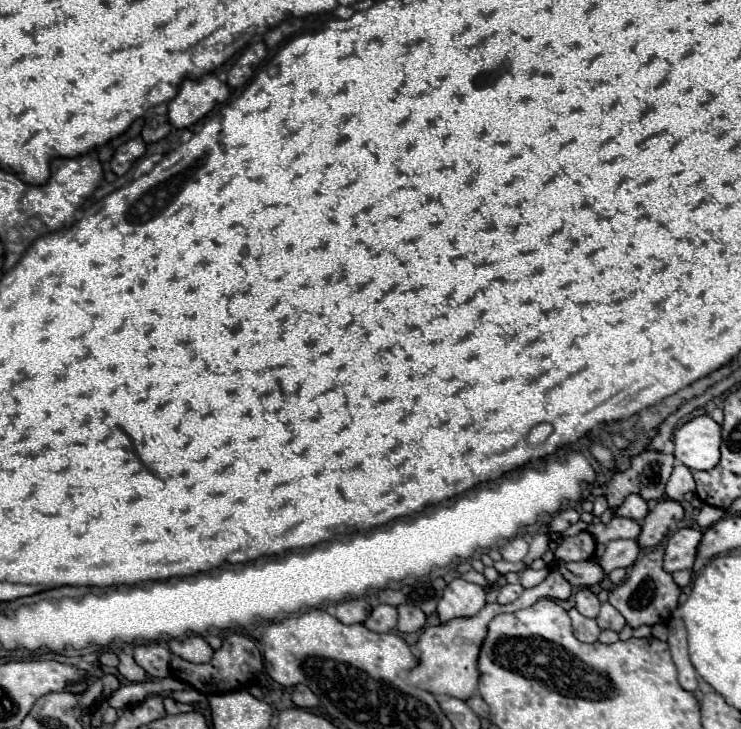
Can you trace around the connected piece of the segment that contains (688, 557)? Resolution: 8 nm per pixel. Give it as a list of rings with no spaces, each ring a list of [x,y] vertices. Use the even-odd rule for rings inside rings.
[[[681,528],[673,532],[667,540],[665,554],[663,554],[663,568],[667,572],[687,570],[695,562],[695,548],[701,540],[701,530]]]

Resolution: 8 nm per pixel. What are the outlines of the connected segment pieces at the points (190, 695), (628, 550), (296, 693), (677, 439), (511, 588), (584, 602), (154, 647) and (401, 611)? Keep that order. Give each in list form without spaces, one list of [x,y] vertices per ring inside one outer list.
[[[195,689],[190,690],[179,690],[179,692],[171,692],[169,694],[171,698],[175,698],[177,702],[187,703],[187,704],[198,704],[206,700],[206,695],[197,692]]]
[[[613,540],[607,544],[607,550],[601,558],[597,558],[597,564],[605,574],[609,574],[615,568],[629,568],[639,554],[639,546],[635,540]]]
[[[297,684],[293,688],[291,698],[293,698],[295,706],[299,706],[299,708],[313,708],[313,706],[317,706],[317,696],[305,684]]]
[[[695,416],[673,434],[675,458],[691,470],[711,470],[719,462],[721,426],[711,416]]]
[[[517,582],[517,584],[505,584],[505,586],[501,586],[501,590],[499,590],[497,602],[499,602],[499,604],[515,602],[515,600],[521,596],[521,592],[523,592],[523,586],[521,586],[519,582]]]
[[[579,588],[575,592],[575,606],[577,610],[583,614],[583,616],[589,616],[589,618],[595,618],[599,614],[599,598],[591,592],[591,588]]]
[[[163,643],[143,644],[133,648],[133,658],[135,662],[151,676],[155,678],[165,678],[169,676],[169,662],[171,662],[171,652]]]
[[[399,604],[397,614],[399,614],[399,620],[397,620],[399,632],[419,632],[427,622],[423,610],[411,604]]]

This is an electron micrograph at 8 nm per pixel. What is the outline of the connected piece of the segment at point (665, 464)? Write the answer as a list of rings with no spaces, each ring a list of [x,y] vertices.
[[[653,448],[631,456],[631,466],[623,472],[615,472],[607,484],[605,496],[609,510],[601,516],[601,522],[613,518],[613,510],[625,500],[625,496],[639,490],[659,490],[659,500],[665,496],[665,484],[673,470],[673,454],[665,454]]]

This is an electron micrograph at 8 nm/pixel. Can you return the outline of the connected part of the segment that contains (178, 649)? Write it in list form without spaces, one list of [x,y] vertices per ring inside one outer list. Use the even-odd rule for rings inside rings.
[[[189,636],[183,640],[169,640],[169,650],[175,656],[181,656],[187,662],[193,664],[203,664],[207,660],[211,660],[213,650],[211,646],[205,642],[203,636]]]

